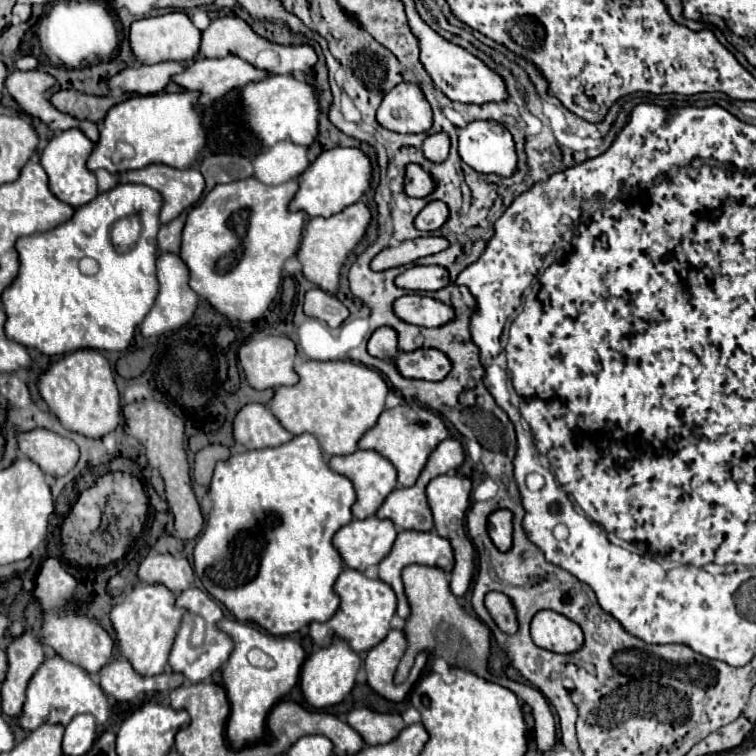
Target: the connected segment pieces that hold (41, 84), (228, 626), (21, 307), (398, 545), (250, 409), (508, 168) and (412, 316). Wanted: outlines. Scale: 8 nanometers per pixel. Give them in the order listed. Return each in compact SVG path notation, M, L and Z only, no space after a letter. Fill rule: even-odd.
M13 71L9 73L5 87L9 95L19 103L19 107L39 117L43 123L49 125L53 131L67 131L67 129L81 129L93 143L99 141L99 125L91 121L71 119L71 115L63 115L49 101L49 89L55 85L55 77L45 71Z
M237 619L219 621L219 629L229 633L235 641L235 649L223 669L223 687L231 703L227 737L233 749L241 749L247 743L265 739L265 719L273 705L298 683L305 651L291 637L277 637Z
M135 183L117 185L115 189L99 193L93 201L79 207L67 223L45 233L21 237L15 245L21 261L19 275L1 297L3 309L7 313L5 335L25 347L35 347L45 355L65 355L77 349L125 351L135 337L137 325L145 319L147 311L151 311L155 295L159 293L155 261L159 253L157 233L161 227L159 223L161 203L163 203L161 195L147 185ZM133 215L141 219L141 235L129 251L117 253L111 243L111 227L115 225L115 221Z
M399 531L397 533L397 539L393 543L393 549L391 553L379 563L379 579L385 581L397 595L397 615L401 619L407 619L409 613L411 613L411 607L407 603L407 597L405 597L405 591L403 591L403 581L401 581L401 571L403 567L411 565L411 563L419 563L419 565L435 565L435 567L441 567L445 569L445 573L451 573L453 569L453 549L451 549L451 543L443 537L439 537L435 531L429 531L429 533L419 533L419 531Z
M249 403L237 413L233 435L235 441L243 443L247 449L277 447L293 439L293 435L285 431L277 417L261 403Z
M473 121L459 129L459 155L479 173L495 173L499 177L511 177L517 171L517 153L511 133L497 121Z
M405 295L393 303L393 311L399 319L421 327L443 327L455 319L455 309L439 303L437 299L423 295Z

